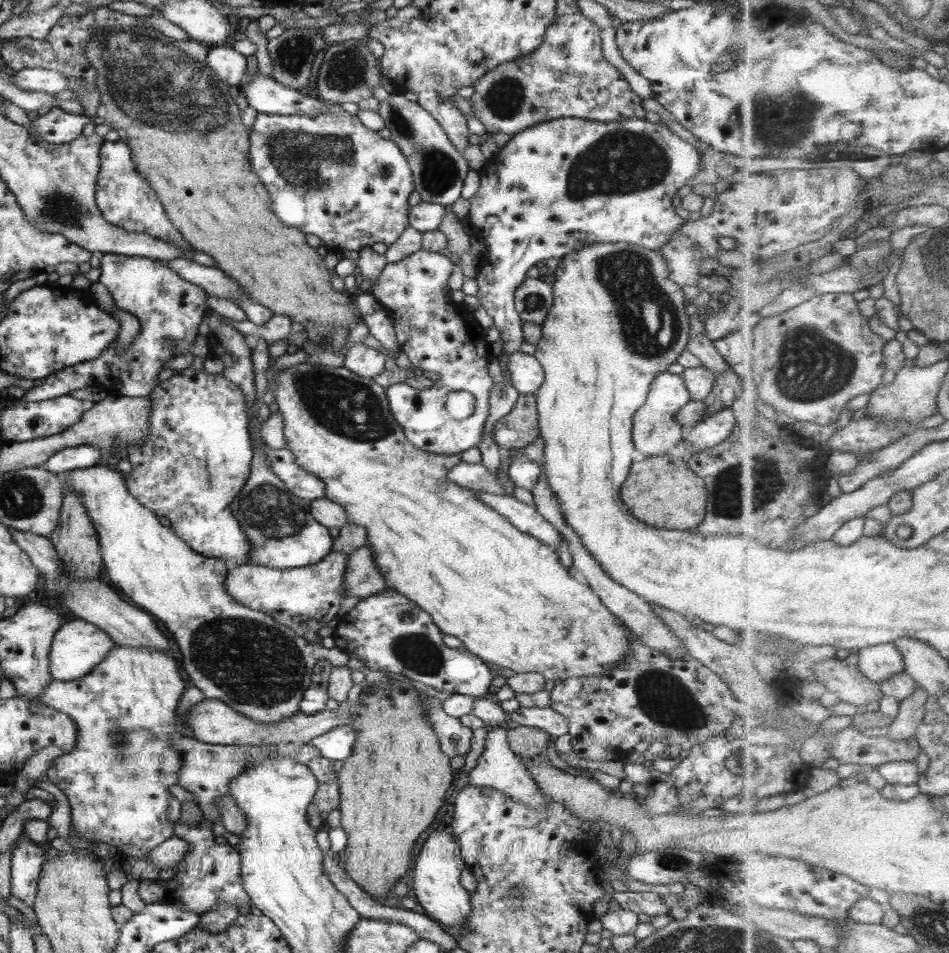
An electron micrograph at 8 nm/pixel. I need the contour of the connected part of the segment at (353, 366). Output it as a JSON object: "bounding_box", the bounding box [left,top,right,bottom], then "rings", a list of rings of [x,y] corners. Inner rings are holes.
{"bounding_box":[343,341,386,379],"rings":[[[361,341],[348,348],[343,366],[360,376],[373,379],[384,370],[386,359],[382,352],[368,348]]]}

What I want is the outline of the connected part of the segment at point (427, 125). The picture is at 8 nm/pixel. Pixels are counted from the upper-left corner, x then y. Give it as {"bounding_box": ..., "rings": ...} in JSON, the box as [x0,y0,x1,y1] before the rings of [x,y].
{"bounding_box":[377,92,471,208],"rings":[[[400,92],[380,101],[377,114],[385,121],[391,140],[406,156],[412,171],[414,190],[420,194],[421,200],[440,204],[444,208],[456,203],[461,197],[464,178],[471,168],[463,154],[447,138],[441,125],[420,104],[410,102]]]}

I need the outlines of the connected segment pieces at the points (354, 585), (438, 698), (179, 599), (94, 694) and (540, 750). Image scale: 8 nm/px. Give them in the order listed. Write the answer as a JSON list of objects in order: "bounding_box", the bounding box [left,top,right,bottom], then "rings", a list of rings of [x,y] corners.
[{"bounding_box":[343,545,388,599],"rings":[[[368,545],[350,553],[343,583],[347,590],[344,599],[348,596],[364,599],[388,589],[379,572]]]},{"bounding_box":[425,691,472,757],"rings":[[[429,691],[429,695],[425,699],[428,719],[438,735],[440,749],[449,757],[466,754],[470,751],[472,729],[464,726],[459,718],[448,716],[442,710],[442,698],[442,695]]]},{"bounding_box":[59,464,330,724],"rings":[[[97,464],[68,470],[59,477],[80,493],[82,505],[98,535],[109,584],[138,608],[164,623],[182,653],[182,668],[206,699],[223,701],[260,724],[276,724],[300,711],[304,692],[311,686],[312,668],[321,658],[330,658],[329,648],[306,640],[264,612],[234,602],[225,588],[228,576],[225,562],[194,552],[170,527],[162,525],[158,515],[130,494],[125,479],[116,468]]]},{"bounding_box":[39,645,186,862],"rings":[[[114,645],[110,655],[106,655],[104,660],[100,661],[98,667],[94,667],[92,672],[88,675],[71,680],[71,682],[60,682],[59,680],[52,679],[47,686],[43,689],[43,692],[39,693],[39,702],[44,705],[55,708],[57,711],[63,712],[65,715],[70,716],[74,723],[76,723],[76,746],[72,749],[72,752],[62,753],[58,755],[49,768],[45,772],[48,780],[52,784],[56,784],[64,794],[66,794],[69,805],[71,808],[71,819],[73,824],[73,830],[71,836],[76,838],[81,845],[93,842],[105,842],[117,848],[118,861],[122,862],[128,855],[148,860],[150,857],[150,851],[164,840],[172,838],[174,835],[172,822],[168,822],[168,801],[170,793],[170,787],[174,784],[178,784],[180,780],[180,752],[176,748],[172,748],[170,744],[170,738],[168,735],[172,735],[176,731],[176,714],[178,710],[178,703],[185,690],[186,682],[182,680],[180,672],[178,671],[178,663],[176,659],[156,647],[126,647],[124,645]]]},{"bounding_box":[506,726,551,757],"rings":[[[518,726],[506,729],[509,747],[519,757],[541,755],[546,752],[551,736],[541,728]]]}]

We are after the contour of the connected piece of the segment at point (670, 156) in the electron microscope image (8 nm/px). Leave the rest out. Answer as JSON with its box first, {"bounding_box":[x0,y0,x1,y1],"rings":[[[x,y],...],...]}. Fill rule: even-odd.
{"bounding_box":[468,118,701,474],"rings":[[[574,118],[544,121],[526,127],[508,140],[486,166],[479,169],[480,180],[476,194],[470,197],[468,217],[470,236],[476,236],[486,245],[486,251],[479,258],[478,292],[475,295],[492,317],[492,325],[500,332],[503,340],[503,354],[498,356],[504,380],[492,386],[488,400],[488,420],[484,424],[484,439],[478,449],[482,455],[482,466],[492,474],[502,466],[500,446],[492,437],[494,424],[506,416],[516,404],[520,393],[512,386],[508,371],[508,358],[520,350],[524,343],[522,327],[524,322],[515,309],[516,289],[526,280],[532,266],[548,258],[568,256],[584,244],[594,242],[628,243],[658,251],[668,244],[683,221],[676,214],[672,200],[692,176],[700,172],[701,153],[695,146],[682,140],[664,123],[648,122],[645,119],[626,119],[612,122],[598,122]]]}

